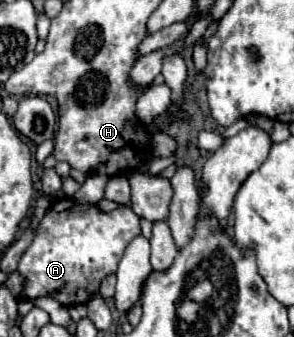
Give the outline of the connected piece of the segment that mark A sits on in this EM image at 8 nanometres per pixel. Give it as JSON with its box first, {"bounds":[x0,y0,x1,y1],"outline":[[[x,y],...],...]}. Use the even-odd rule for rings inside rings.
{"bounds":[17,198,139,306],"outline":[[[71,198],[53,202],[17,266],[25,278],[23,298],[51,296],[65,306],[87,302],[91,294],[97,294],[101,280],[117,270],[127,244],[139,234],[139,218],[131,208],[101,212],[95,204],[77,204]]]}

